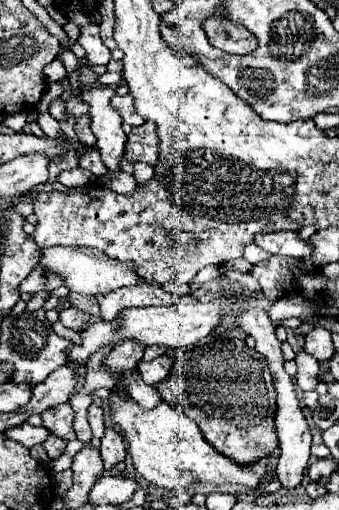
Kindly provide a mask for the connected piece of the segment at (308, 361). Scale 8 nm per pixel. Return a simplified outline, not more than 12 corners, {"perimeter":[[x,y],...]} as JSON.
{"perimeter":[[306,350],[294,358],[300,390],[314,390],[318,384],[318,360]]}

